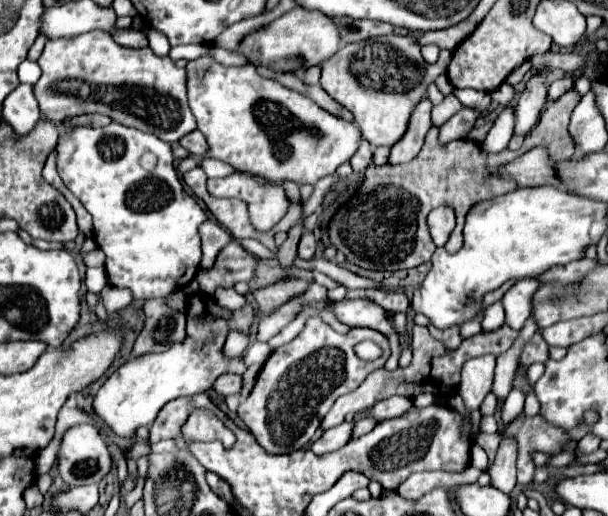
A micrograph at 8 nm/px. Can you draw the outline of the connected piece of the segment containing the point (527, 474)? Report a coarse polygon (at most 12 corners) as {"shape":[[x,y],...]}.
{"shape":[[540,415],[518,417],[518,485],[534,477],[532,451],[560,453],[568,435]]}

